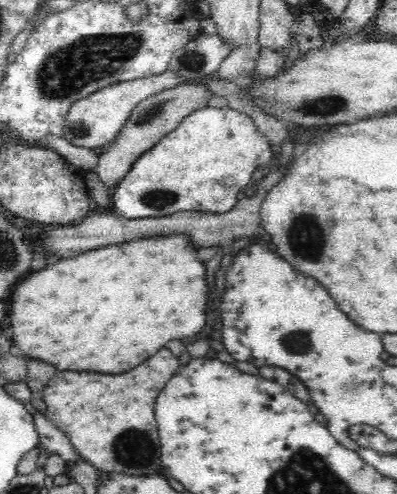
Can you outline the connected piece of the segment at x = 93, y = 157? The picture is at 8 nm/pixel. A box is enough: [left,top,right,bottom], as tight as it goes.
[44,135,99,173]

